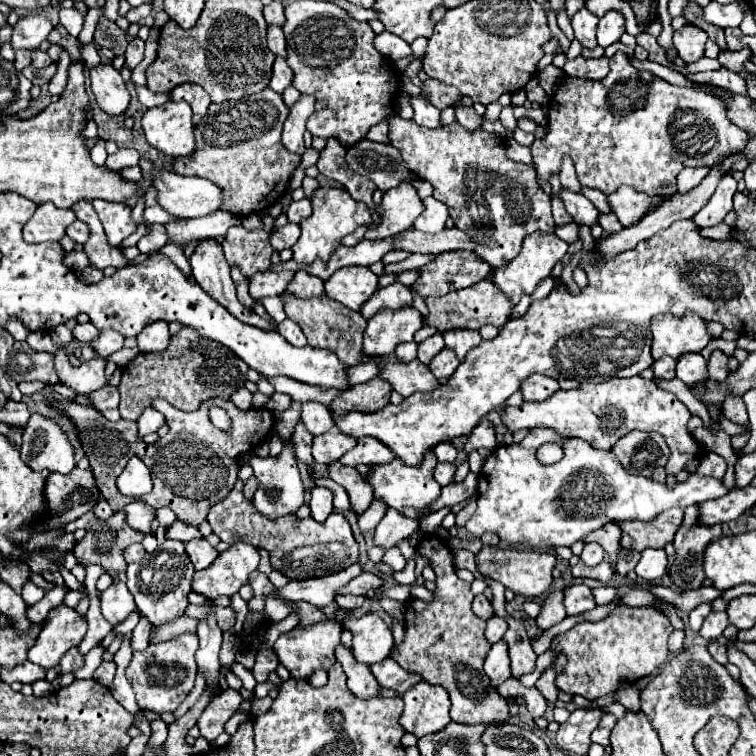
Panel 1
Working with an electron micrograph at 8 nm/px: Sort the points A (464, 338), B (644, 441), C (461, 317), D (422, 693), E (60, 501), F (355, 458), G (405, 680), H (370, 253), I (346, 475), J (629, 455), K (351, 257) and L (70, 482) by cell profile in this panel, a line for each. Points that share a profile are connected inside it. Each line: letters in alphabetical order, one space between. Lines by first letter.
A
B J
C
D
E L
F
G
H K
I

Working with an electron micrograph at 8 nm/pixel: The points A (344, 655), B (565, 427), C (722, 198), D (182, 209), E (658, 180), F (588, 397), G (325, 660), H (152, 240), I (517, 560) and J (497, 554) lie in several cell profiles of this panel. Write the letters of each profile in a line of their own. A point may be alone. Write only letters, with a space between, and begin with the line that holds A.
A
B F
C
D
E
G
H
I J

